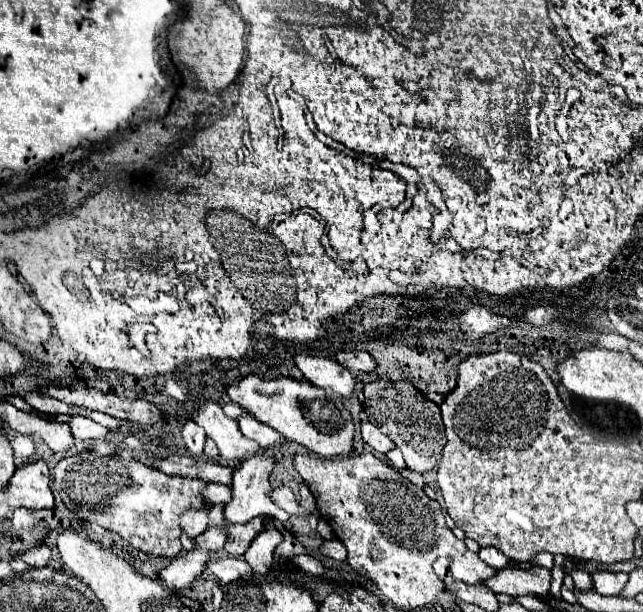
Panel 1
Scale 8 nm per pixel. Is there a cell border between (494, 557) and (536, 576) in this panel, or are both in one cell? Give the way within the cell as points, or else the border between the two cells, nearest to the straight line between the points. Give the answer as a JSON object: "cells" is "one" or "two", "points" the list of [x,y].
{"cells":"two","points":[[496,570],[500,570],[506,567],[515,567],[528,570],[530,567],[533,566]]}

